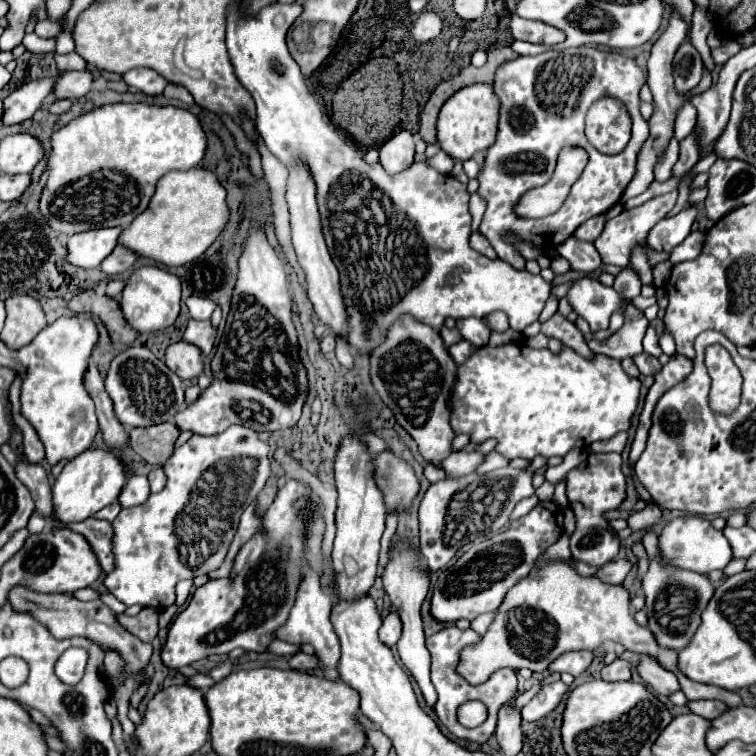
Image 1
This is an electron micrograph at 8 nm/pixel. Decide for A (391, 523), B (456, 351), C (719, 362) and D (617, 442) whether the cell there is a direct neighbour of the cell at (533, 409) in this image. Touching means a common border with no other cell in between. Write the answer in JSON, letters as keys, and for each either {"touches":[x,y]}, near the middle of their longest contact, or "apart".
{"A":"apart","B":{"touches":[468,358]},"C":"apart","D":{"touches":[605,439]}}

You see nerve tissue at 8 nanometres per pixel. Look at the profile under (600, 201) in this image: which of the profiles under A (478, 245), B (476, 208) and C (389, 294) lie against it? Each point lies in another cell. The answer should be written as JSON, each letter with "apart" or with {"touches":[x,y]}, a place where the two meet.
{"A":{"touches":[489,242]},"B":{"touches":[482,216]},"C":{"touches":[510,264]}}

